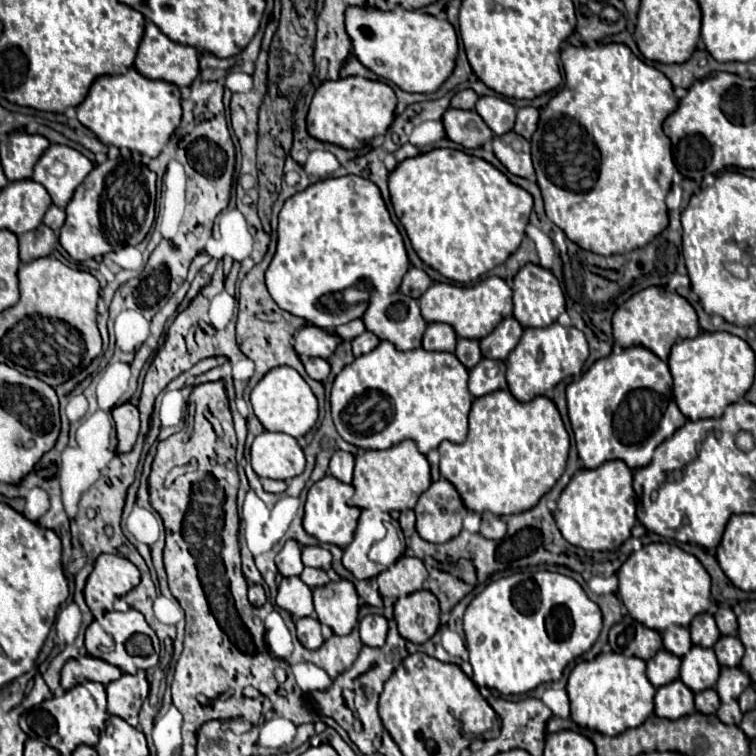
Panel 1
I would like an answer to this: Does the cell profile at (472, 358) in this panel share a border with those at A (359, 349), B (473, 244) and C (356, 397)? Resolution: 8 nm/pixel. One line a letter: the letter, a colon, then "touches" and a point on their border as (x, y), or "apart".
A: apart
B: apart
C: touches (460, 361)

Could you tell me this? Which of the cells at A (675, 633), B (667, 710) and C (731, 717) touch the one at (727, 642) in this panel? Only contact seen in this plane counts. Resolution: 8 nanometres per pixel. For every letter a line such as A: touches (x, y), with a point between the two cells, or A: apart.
A: apart
B: apart
C: apart

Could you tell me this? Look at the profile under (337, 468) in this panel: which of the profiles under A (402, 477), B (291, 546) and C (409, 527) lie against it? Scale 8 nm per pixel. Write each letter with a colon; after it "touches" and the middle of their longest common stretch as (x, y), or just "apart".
A: touches (353, 469)
B: apart
C: apart

